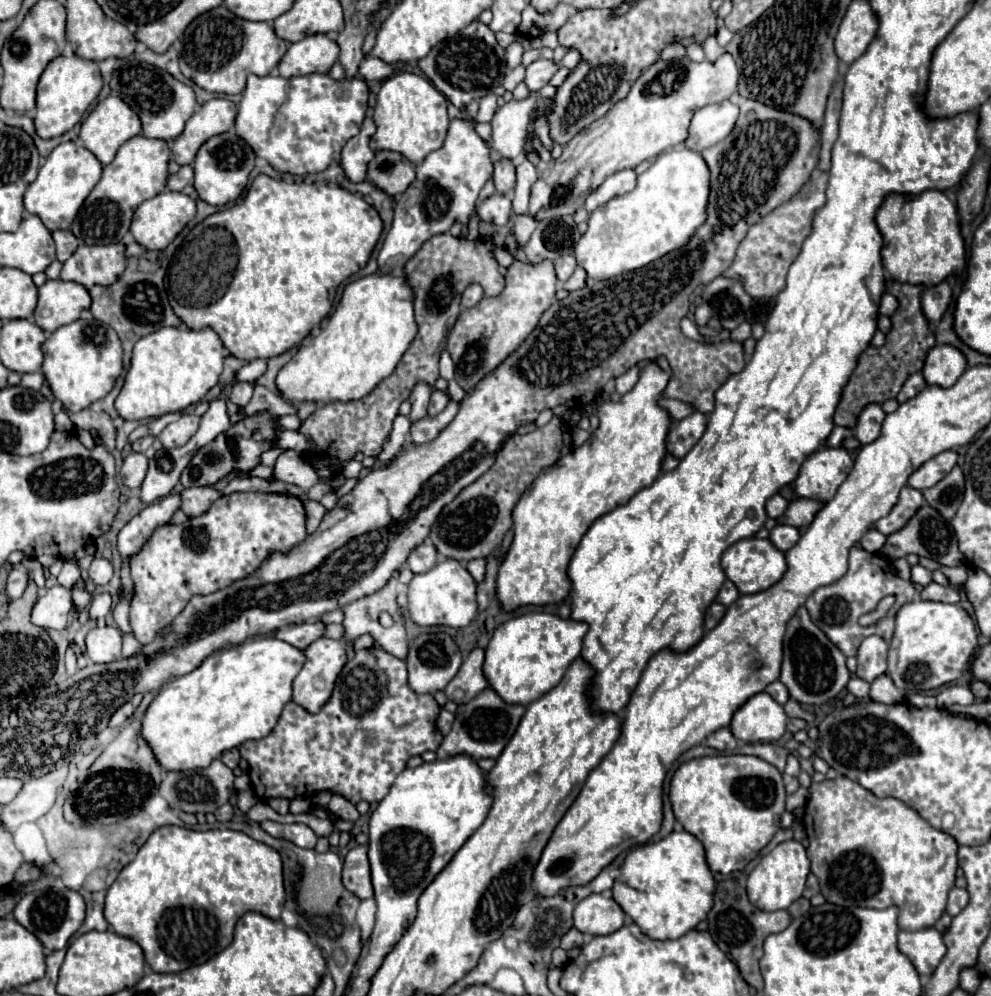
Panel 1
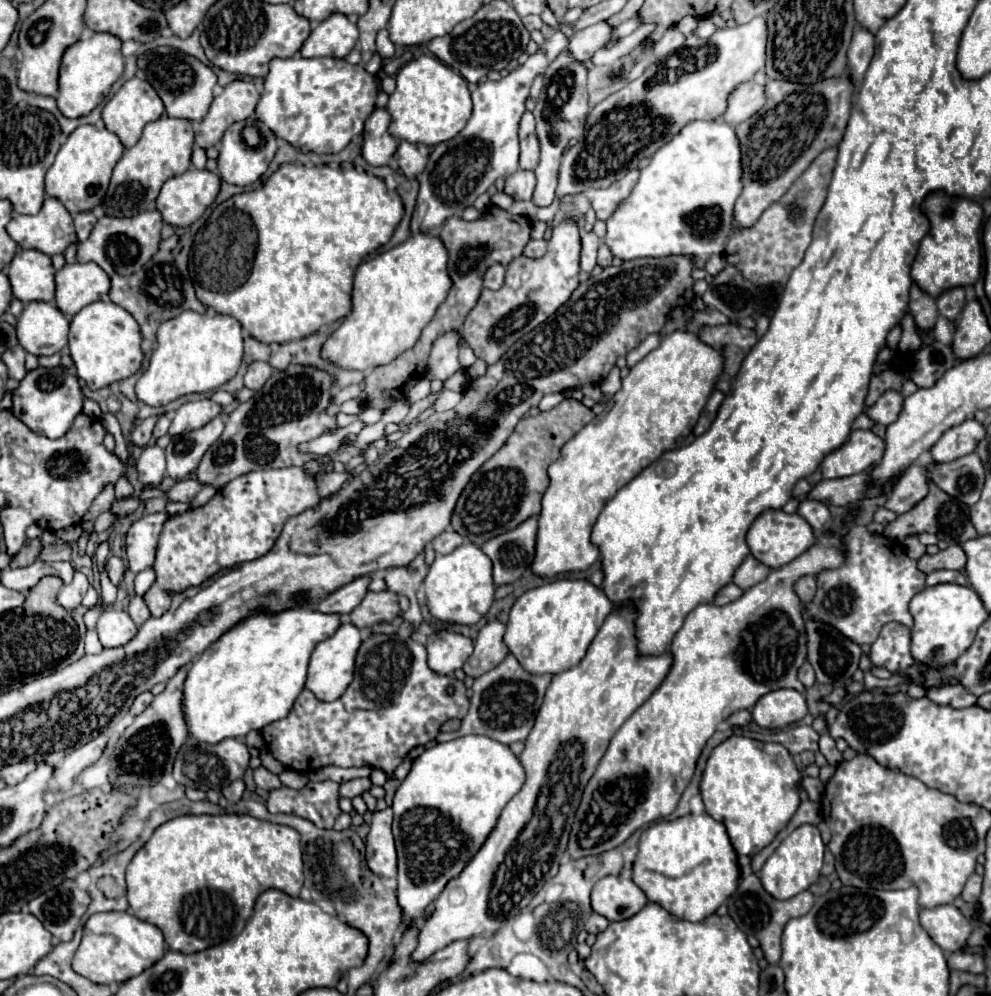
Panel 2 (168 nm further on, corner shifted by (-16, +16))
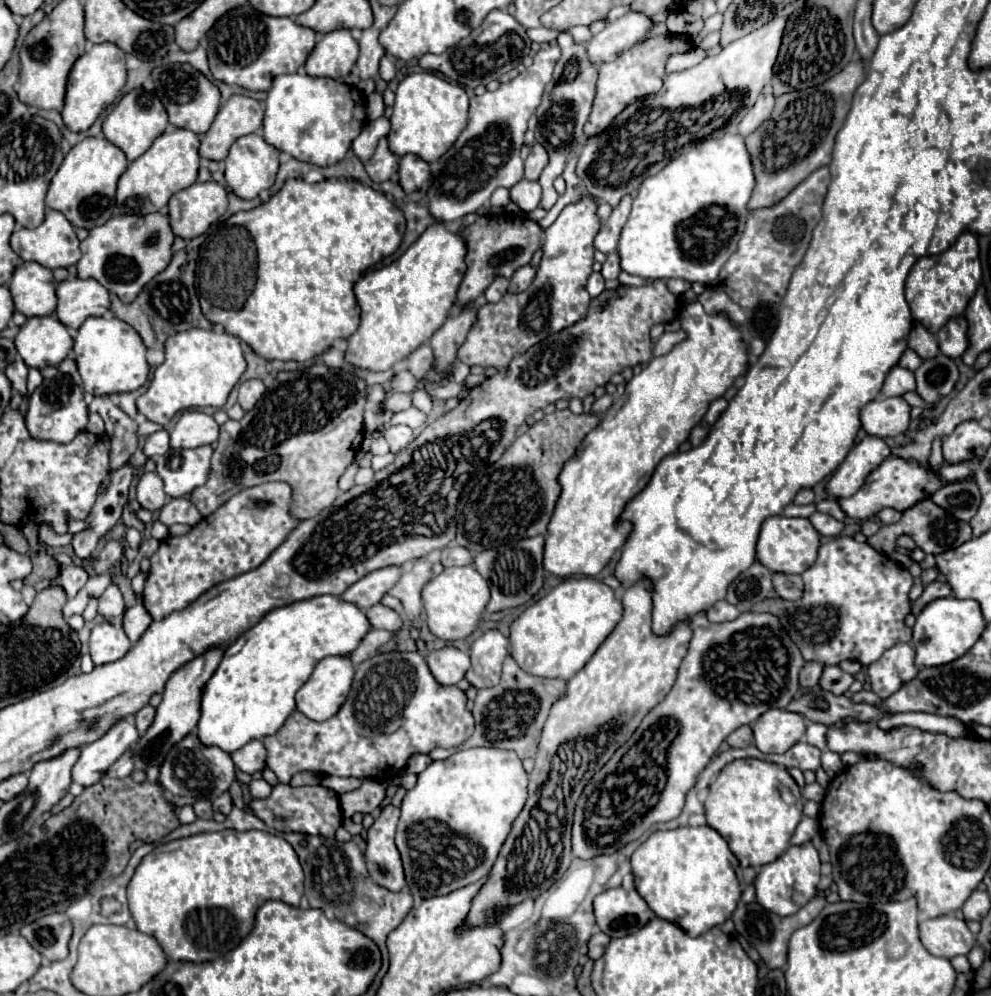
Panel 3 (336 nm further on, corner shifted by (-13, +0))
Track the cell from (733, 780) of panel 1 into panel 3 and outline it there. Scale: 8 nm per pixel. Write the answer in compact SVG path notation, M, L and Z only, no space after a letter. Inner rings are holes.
M741 758L729 762L709 788L705 800L707 824L729 844L743 868L765 866L777 860L789 846L789 838L803 818L803 796L785 766Z

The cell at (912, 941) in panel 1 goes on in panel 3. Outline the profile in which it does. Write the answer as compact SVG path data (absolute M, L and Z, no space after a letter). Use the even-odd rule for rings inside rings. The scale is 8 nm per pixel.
M955 916L923 920L919 924L919 938L933 956L949 960L959 954L969 954L975 946L975 936L969 932L967 924Z

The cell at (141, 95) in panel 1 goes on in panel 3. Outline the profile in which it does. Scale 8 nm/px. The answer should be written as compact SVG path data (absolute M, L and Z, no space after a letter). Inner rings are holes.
M189 64L159 66L151 74L153 74L153 82L155 82L155 94L163 102L163 106L169 114L169 122L177 128L185 128L195 134L205 134L219 110L221 94L217 90L217 86L213 86L201 72L197 72Z

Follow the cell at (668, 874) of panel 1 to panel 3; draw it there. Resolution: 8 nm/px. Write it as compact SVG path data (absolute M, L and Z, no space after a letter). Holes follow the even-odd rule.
M683 826L653 832L631 856L635 888L647 906L663 920L699 936L723 924L735 910L741 896L739 880L731 868L727 842L709 826Z

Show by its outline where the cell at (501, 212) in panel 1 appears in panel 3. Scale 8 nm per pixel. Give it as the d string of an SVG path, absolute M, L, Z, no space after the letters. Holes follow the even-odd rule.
M521 180L511 188L511 202L515 202L523 212L533 212L541 200L541 186L537 182Z

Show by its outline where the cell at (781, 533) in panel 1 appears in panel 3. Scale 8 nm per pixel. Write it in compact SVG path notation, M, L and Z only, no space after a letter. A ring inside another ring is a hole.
M815 512L809 520L811 520L811 524L817 528L817 532L821 536L835 536L843 528L843 522L837 522L835 518L831 518L827 514L819 514L819 512Z

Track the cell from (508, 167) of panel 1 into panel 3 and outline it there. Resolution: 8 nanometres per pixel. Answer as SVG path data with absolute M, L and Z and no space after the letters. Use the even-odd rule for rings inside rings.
M533 144L531 154L525 160L525 178L527 180L537 180L539 174L541 174L541 170L545 168L545 164L547 164L547 152L545 152L545 148L541 144Z

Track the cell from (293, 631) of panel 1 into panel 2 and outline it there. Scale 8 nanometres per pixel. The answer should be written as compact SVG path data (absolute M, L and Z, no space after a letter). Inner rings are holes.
M360 576L360 578L356 578L344 586L340 586L338 590L328 594L320 602L316 602L316 610L340 612L340 614L348 616L352 612L352 608L356 608L356 604L362 602L362 598L368 592L368 586L370 586L370 576Z

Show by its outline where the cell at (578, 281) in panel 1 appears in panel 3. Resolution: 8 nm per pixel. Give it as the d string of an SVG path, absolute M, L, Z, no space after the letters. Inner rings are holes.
M615 252L607 254L607 260L603 262L603 268L601 268L601 276L605 280L613 280L613 278L619 276L619 272L621 272L621 268L619 268L619 256Z

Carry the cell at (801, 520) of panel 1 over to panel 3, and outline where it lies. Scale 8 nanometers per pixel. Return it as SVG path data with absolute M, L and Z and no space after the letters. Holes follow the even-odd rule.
M889 456L877 470L873 470L865 484L859 488L857 494L853 494L851 498L837 498L841 510L845 512L845 516L849 518L855 518L855 520L869 520L873 514L877 514L879 510L883 508L895 508L895 510L907 510L911 508L913 504L917 504L919 500L923 498L929 498L937 488L943 486L943 482L953 482L953 480L965 480L965 478L971 478L971 468L969 468L969 462L967 464L947 464L943 466L939 472L929 472L927 470L927 464L911 464L911 462L905 462L901 458L895 458L895 456Z

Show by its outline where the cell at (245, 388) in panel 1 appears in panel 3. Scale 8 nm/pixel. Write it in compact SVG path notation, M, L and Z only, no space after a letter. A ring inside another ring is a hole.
M247 380L239 386L239 404L243 410L251 410L255 402L263 396L265 384L261 380Z

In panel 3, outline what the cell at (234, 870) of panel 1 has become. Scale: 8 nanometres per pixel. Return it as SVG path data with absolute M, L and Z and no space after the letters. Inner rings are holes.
M221 830L213 834L195 834L157 846L137 866L129 886L129 910L139 932L153 936L169 960L209 962L239 946L251 932L257 908L267 900L281 900L293 908L303 896L303 870L293 846L275 834L259 830Z

